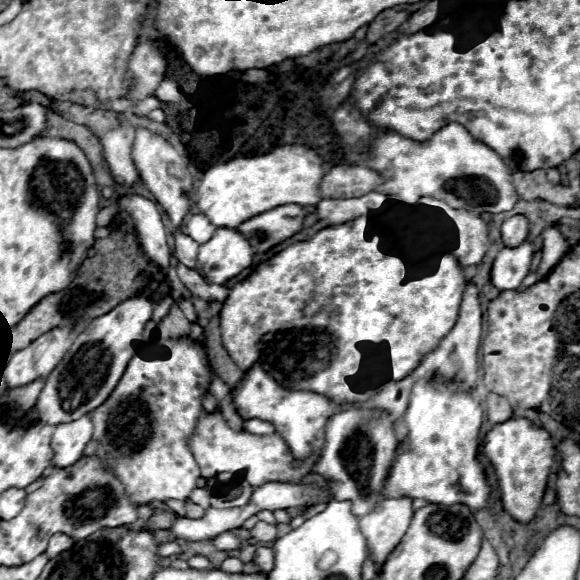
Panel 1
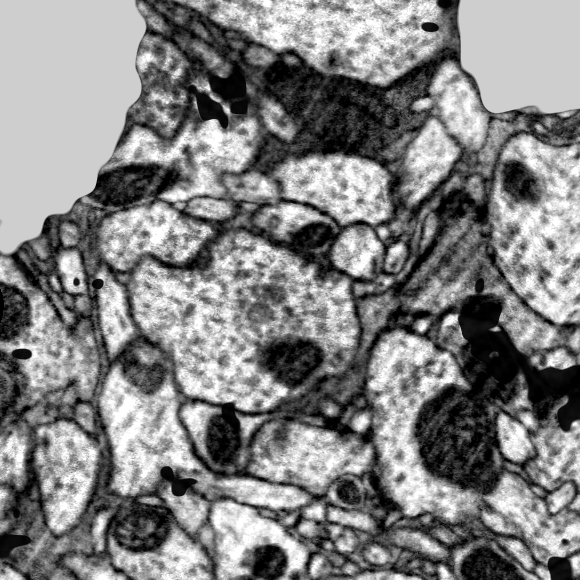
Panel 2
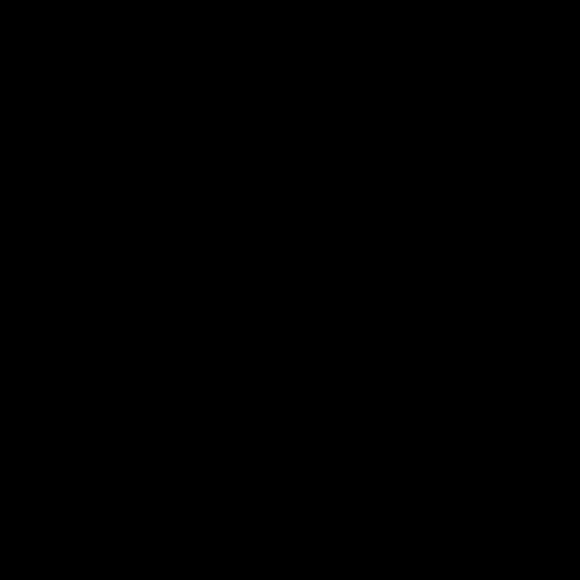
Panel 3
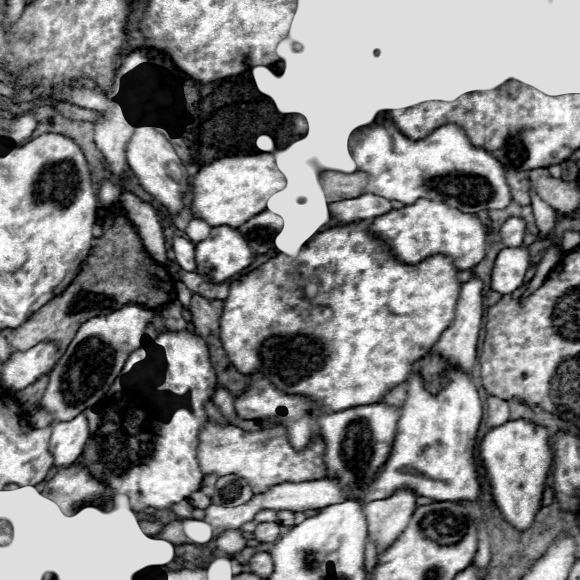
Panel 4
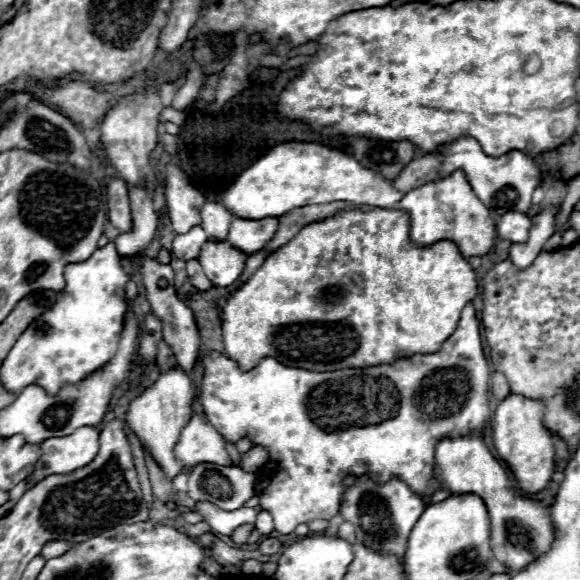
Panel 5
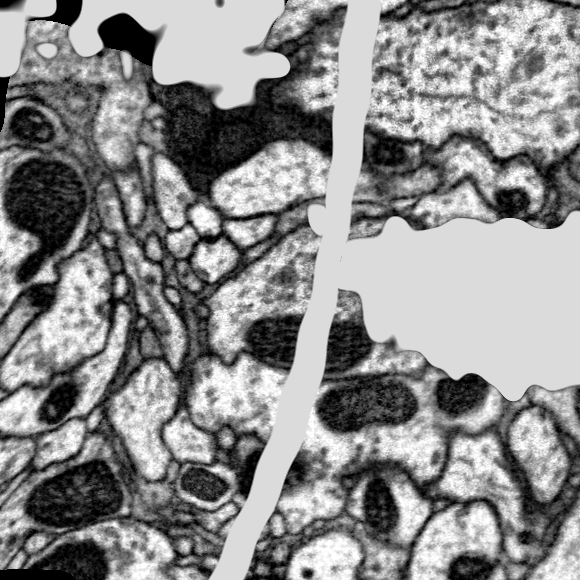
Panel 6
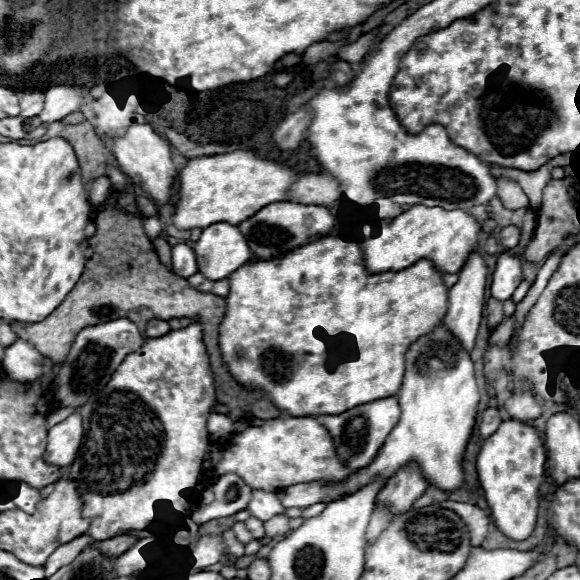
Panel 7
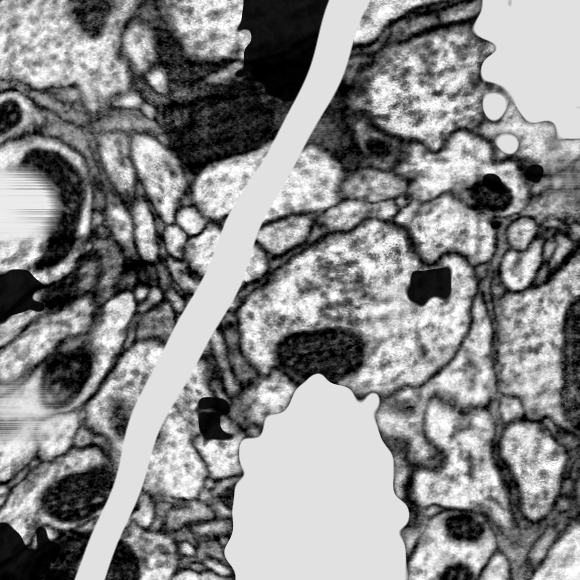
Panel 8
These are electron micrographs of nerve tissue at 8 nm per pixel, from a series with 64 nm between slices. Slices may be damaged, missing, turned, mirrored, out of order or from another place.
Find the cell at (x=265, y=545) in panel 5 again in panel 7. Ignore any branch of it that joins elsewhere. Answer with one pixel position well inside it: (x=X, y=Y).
(x=259, y=572)

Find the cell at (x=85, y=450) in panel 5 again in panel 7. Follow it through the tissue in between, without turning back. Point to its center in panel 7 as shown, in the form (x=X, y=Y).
(x=65, y=439)

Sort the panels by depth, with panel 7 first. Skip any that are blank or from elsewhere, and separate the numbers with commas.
7, 2, 4, 1, 8, 6, 5

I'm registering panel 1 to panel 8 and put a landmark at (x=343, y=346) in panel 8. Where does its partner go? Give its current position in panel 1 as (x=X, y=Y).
(x=324, y=338)

